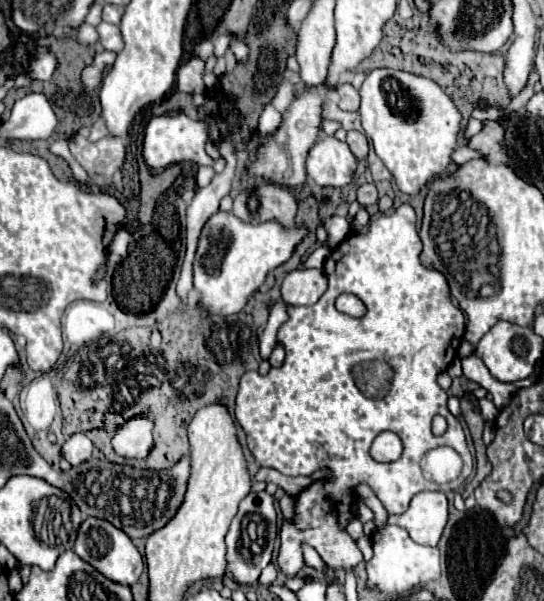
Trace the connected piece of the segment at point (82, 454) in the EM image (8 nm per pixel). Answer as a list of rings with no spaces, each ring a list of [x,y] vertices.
[[[76,433],[62,445],[62,455],[70,465],[80,465],[92,455],[92,441],[86,435]]]

